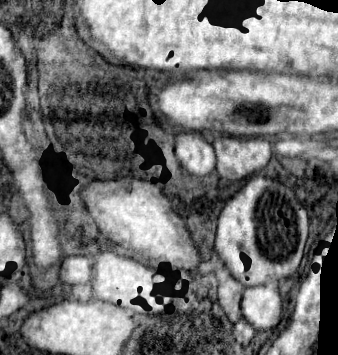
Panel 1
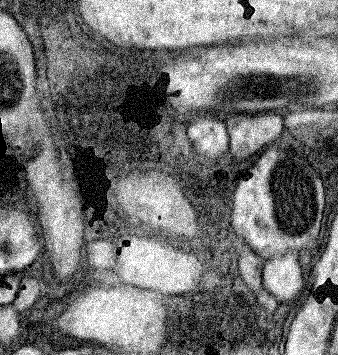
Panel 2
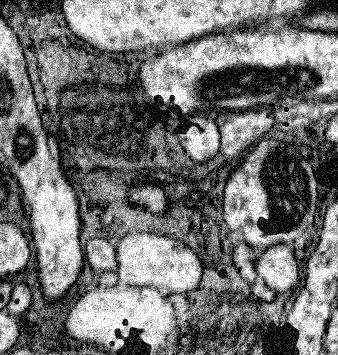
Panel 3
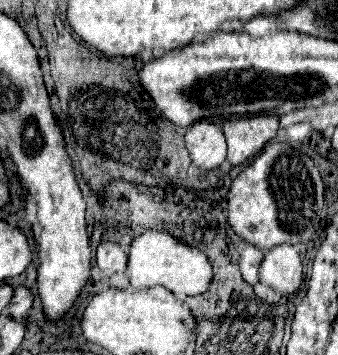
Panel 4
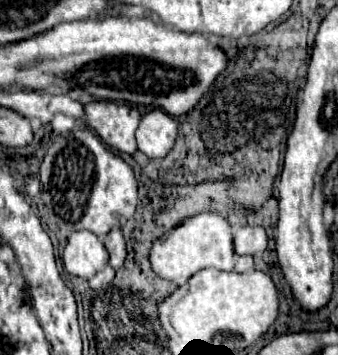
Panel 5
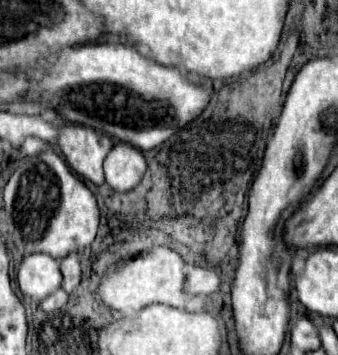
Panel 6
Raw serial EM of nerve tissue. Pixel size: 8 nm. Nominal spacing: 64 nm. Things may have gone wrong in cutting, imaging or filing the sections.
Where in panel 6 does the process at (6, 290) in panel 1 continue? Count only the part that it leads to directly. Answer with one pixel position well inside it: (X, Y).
(305, 337)

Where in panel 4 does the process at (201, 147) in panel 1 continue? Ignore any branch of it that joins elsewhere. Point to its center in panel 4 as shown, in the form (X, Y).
(207, 143)

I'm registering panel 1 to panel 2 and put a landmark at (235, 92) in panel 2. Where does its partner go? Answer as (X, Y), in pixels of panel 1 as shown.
(225, 116)

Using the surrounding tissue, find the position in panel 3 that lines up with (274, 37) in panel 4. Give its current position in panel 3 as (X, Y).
(263, 32)

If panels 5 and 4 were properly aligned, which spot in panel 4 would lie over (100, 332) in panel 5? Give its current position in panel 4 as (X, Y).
(269, 344)

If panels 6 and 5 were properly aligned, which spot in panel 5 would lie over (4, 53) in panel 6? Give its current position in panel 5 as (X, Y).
(26, 35)

